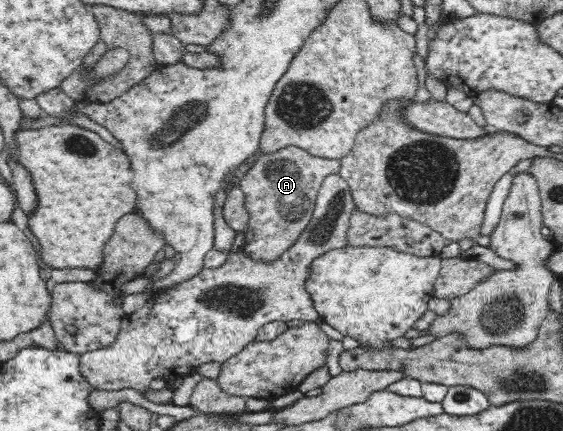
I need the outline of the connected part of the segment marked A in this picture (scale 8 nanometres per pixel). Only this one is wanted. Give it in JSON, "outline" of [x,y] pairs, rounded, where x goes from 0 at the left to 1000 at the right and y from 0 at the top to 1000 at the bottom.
{"outline":[[[519,339],[462,362],[426,422],[426,436],[433,443],[433,476],[446,497],[433,587],[448,592],[451,601],[481,606],[515,575],[554,513],[558,471],[575,413],[602,404],[604,383],[600,371],[552,362]]]}

